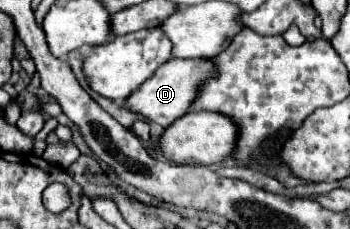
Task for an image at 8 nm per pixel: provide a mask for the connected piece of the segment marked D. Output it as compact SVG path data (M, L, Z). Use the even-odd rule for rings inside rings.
M171 58L165 64L161 64L159 70L151 78L147 78L137 90L133 90L133 94L129 94L129 98L125 100L125 108L129 112L139 114L141 118L145 118L149 122L157 122L157 124L161 124L165 128L175 118L189 112L189 106L191 106L191 102L193 102L193 98L197 94L197 88L209 76L213 76L213 66L205 58L197 58L197 60Z

